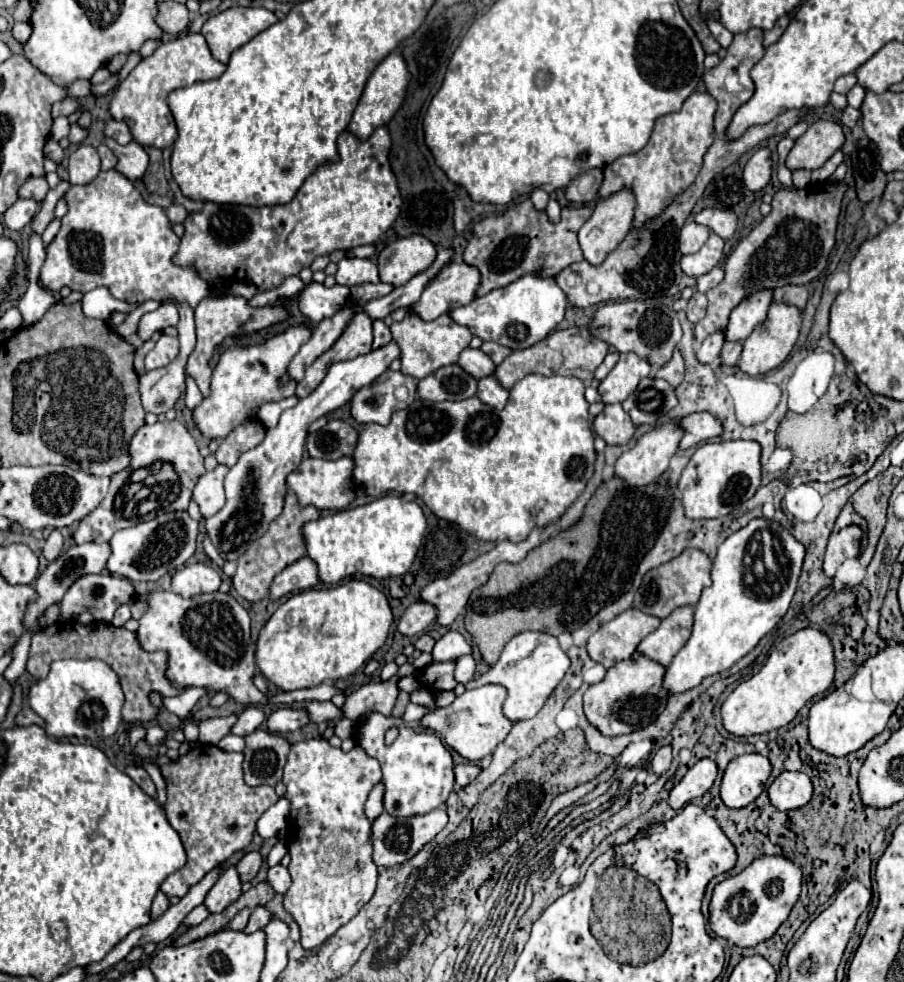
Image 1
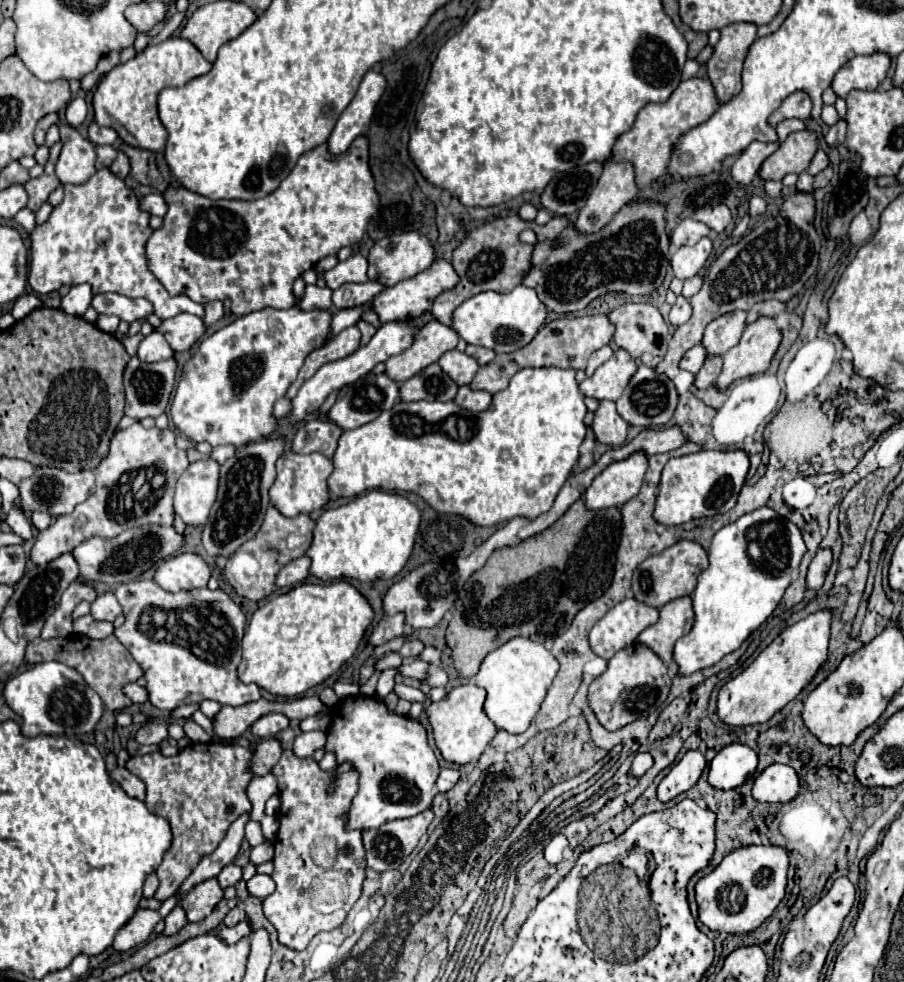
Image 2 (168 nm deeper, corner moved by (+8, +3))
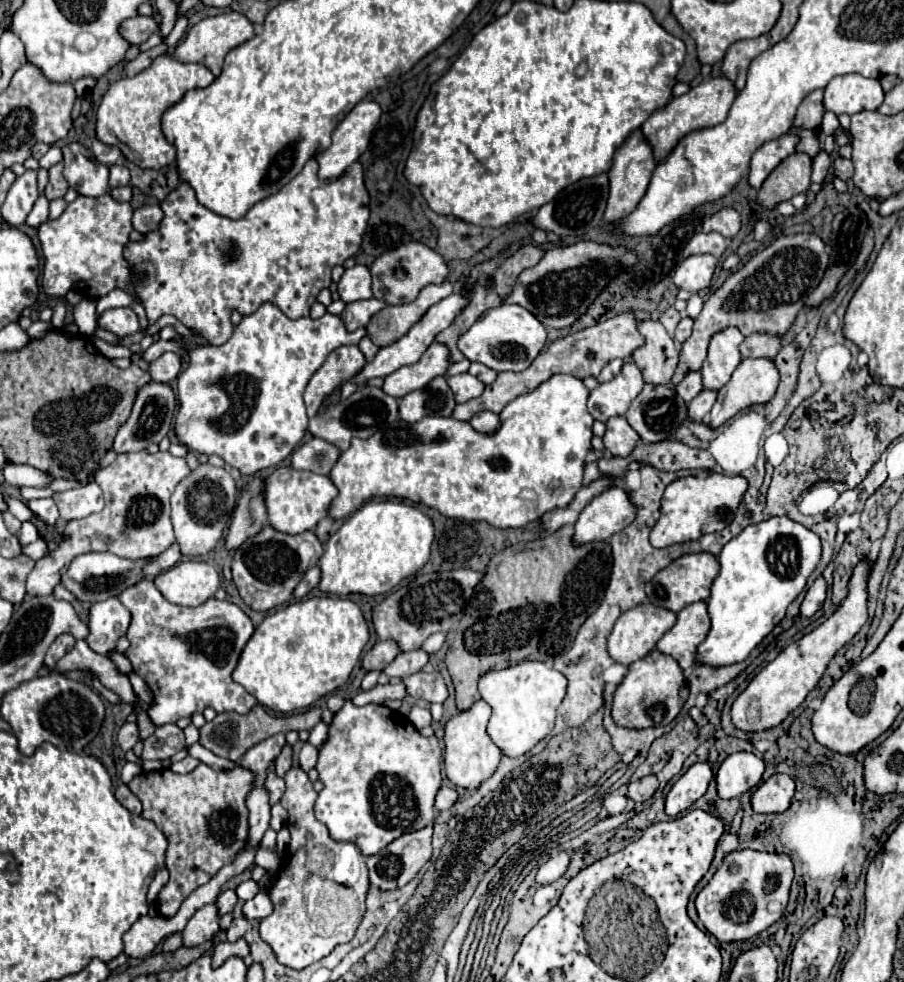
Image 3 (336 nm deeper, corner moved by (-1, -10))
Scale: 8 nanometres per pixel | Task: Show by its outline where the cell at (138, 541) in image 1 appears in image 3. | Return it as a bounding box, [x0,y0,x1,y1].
[61,553,145,603]

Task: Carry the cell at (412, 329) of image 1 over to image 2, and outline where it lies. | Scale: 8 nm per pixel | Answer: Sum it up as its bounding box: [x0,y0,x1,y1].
[386,320,458,382]

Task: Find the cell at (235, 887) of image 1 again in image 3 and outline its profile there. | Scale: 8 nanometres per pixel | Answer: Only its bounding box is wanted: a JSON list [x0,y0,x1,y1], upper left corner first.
[181,905,219,947]

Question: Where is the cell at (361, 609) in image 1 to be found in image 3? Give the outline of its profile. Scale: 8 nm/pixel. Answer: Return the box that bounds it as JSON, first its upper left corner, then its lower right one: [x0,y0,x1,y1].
[233,597,369,713]

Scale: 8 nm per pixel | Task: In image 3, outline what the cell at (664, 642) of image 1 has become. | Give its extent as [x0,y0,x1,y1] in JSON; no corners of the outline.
[657,601,711,669]

